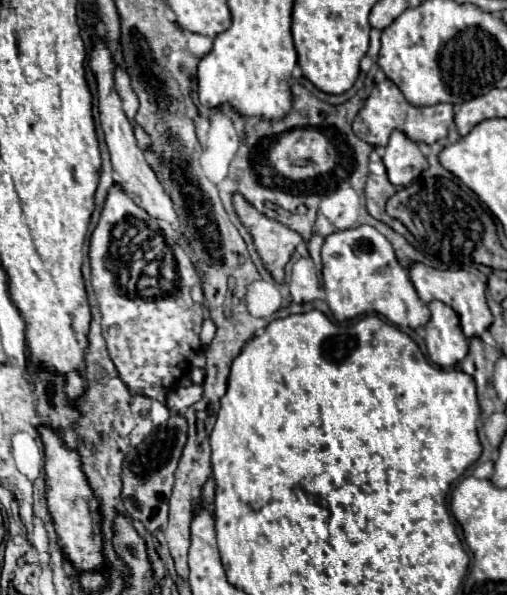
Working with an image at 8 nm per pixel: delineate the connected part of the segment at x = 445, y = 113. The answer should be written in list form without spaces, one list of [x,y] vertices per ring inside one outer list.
[[[383,80],[377,82],[365,102],[365,106],[361,108],[361,112],[357,114],[357,118],[353,120],[353,130],[355,134],[373,144],[373,146],[387,146],[389,142],[389,134],[393,130],[401,130],[403,134],[407,134],[407,138],[411,138],[413,142],[425,142],[425,144],[435,144],[441,138],[447,138],[449,126],[453,124],[453,106],[451,104],[435,104],[435,106],[413,106],[405,100],[405,96],[401,94],[401,90],[397,88],[397,84],[393,84],[391,80]]]

